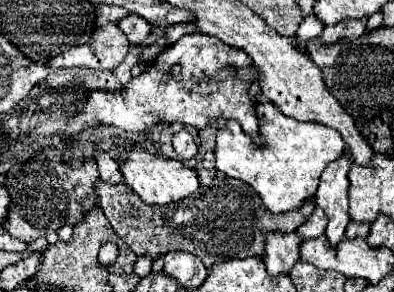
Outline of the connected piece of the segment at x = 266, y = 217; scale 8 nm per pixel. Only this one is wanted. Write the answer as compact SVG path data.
M214 178L210 186L200 186L196 194L168 206L146 204L124 184L106 184L98 180L94 188L112 228L134 254L152 256L156 260L164 252L184 250L196 254L206 268L222 260L262 256L266 232L296 232L304 222L308 222L308 216L312 216L316 208L314 198L308 198L304 206L296 210L272 214L262 206L262 200L252 186L236 178Z

